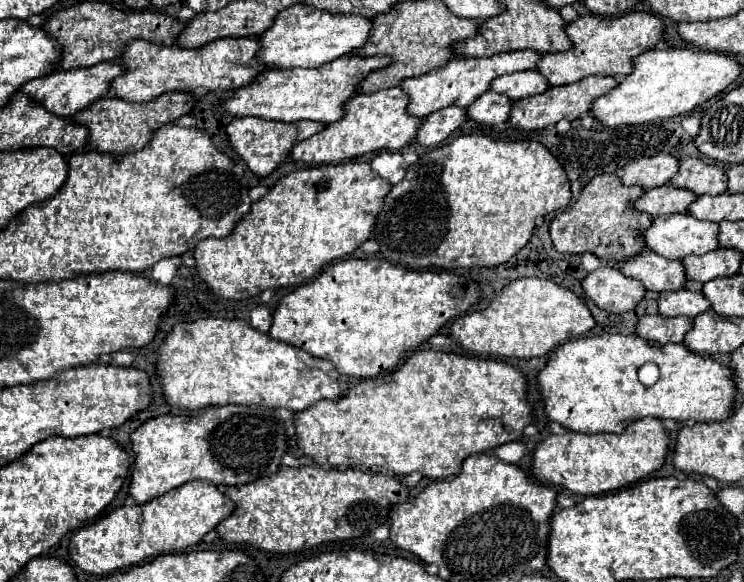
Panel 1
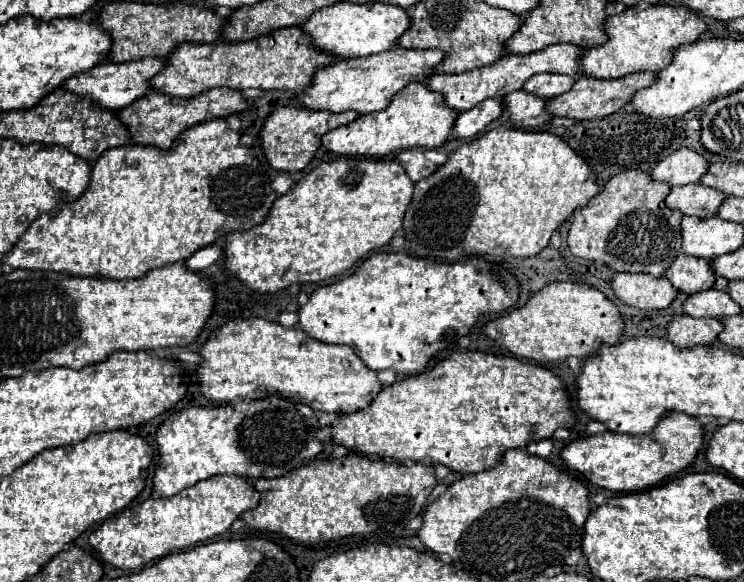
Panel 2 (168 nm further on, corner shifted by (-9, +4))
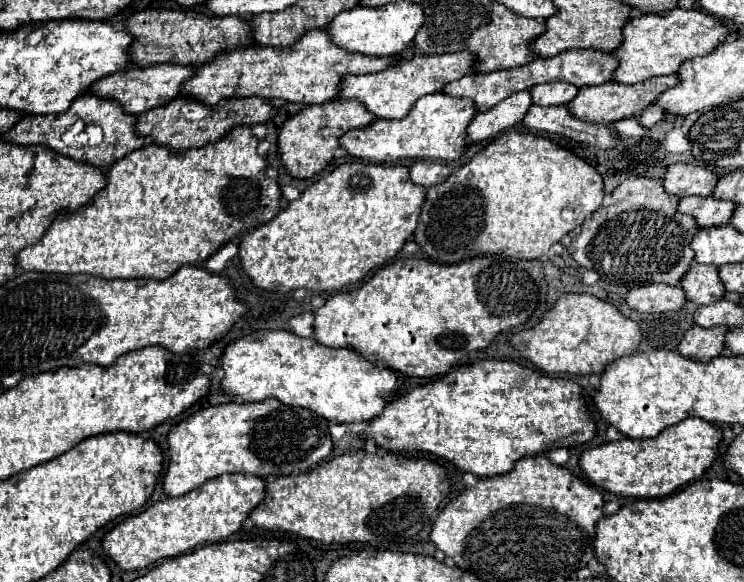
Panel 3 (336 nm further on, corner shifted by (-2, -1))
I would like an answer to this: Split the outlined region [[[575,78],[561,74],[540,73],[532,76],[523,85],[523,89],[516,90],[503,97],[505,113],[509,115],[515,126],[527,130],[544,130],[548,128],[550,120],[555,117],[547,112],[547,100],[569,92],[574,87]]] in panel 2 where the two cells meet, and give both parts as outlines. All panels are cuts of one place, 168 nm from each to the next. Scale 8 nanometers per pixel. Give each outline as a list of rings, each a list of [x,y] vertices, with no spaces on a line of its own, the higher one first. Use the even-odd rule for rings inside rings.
[[[540,73],[532,76],[523,85],[523,90],[529,94],[540,96],[543,100],[550,100],[560,94],[569,92],[574,87],[575,78],[561,74]]]
[[[523,89],[516,90],[503,97],[505,113],[509,115],[515,126],[527,130],[544,130],[550,120],[555,117],[547,112],[547,100],[529,94]]]

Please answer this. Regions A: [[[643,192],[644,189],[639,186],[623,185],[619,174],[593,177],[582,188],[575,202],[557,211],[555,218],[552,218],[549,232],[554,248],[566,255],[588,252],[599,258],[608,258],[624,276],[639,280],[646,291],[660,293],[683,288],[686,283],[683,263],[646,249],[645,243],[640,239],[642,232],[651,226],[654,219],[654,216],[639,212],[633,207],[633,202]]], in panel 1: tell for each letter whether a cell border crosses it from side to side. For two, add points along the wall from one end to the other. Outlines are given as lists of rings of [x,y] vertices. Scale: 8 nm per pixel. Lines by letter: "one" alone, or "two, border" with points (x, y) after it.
A: two, border (646, 249), (629, 256), (613, 264)

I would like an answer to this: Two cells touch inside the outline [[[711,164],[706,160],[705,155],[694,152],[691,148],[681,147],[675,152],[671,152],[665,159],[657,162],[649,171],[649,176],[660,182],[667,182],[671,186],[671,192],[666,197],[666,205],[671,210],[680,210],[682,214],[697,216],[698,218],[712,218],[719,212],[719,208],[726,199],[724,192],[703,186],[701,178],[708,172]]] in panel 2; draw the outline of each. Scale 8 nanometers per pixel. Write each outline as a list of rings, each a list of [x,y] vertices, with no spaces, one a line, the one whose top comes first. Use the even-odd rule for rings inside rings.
[[[681,147],[657,162],[649,171],[649,176],[660,182],[667,182],[671,187],[699,184],[710,166],[704,154]]]
[[[702,183],[671,187],[666,197],[666,205],[671,210],[680,210],[682,214],[698,218],[712,218],[726,199],[724,192],[703,186]]]

